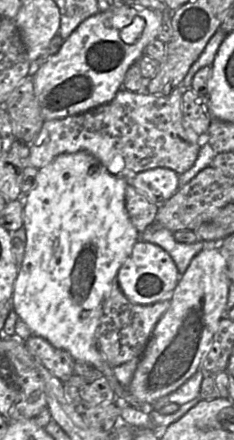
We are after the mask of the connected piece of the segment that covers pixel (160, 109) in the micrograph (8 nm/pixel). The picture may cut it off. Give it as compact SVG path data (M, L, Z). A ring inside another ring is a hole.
M180 85L167 95L152 95L147 92L132 92L121 88L115 98L87 112L62 119L44 122L36 139L29 144L27 166L40 169L62 154L86 151L98 159L115 177L125 177L154 168L169 168L177 174L189 170L195 163L202 139L183 124L182 97L187 88Z

